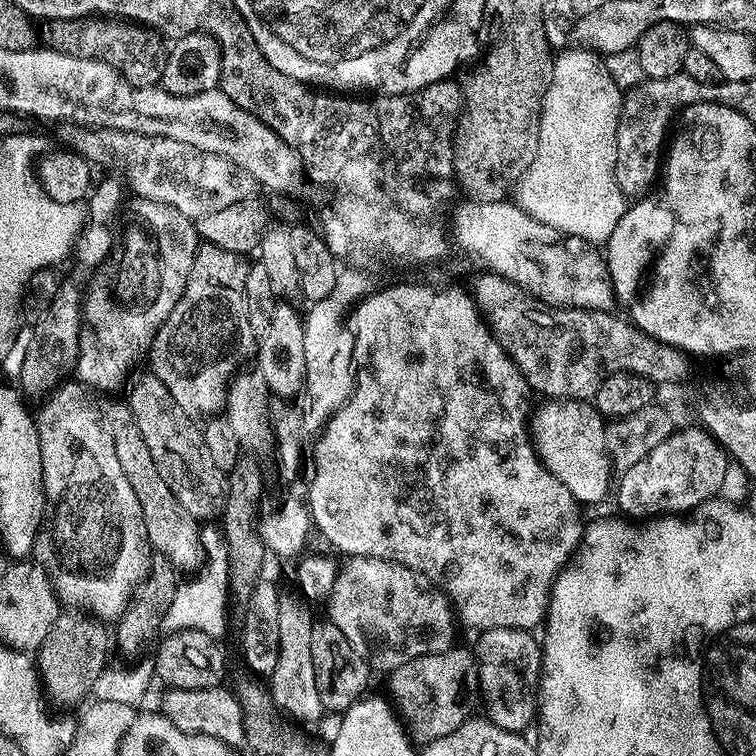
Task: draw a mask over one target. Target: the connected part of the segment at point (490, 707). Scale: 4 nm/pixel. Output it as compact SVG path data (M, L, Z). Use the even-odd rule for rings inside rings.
M485 628L477 636L476 683L479 699L484 699L483 715L502 730L527 733L538 716L541 641L522 628Z

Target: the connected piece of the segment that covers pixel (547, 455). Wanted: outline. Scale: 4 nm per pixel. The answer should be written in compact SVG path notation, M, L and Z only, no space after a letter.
M545 399L540 409L530 416L532 445L540 461L570 490L573 500L581 506L596 504L608 492L608 483L613 483L614 469L608 458L605 421L591 403L571 399Z

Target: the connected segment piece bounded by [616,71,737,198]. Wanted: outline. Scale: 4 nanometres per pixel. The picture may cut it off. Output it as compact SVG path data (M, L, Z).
M681 71L670 78L657 80L641 79L637 88L627 89L623 97L623 113L617 130L618 154L616 155L616 181L625 197L640 198L653 187L658 176L658 163L669 133L668 119L688 107L689 104L710 102L711 104L735 105L737 85L732 82L699 84Z

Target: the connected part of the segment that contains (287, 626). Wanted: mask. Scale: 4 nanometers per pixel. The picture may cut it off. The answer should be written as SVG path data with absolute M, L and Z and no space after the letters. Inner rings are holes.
M285 599L280 606L280 649L278 662L270 673L270 691L272 702L285 717L293 716L296 720L316 720L322 715L320 699L316 693L314 666L310 658L310 638L313 623L308 612L300 604Z

